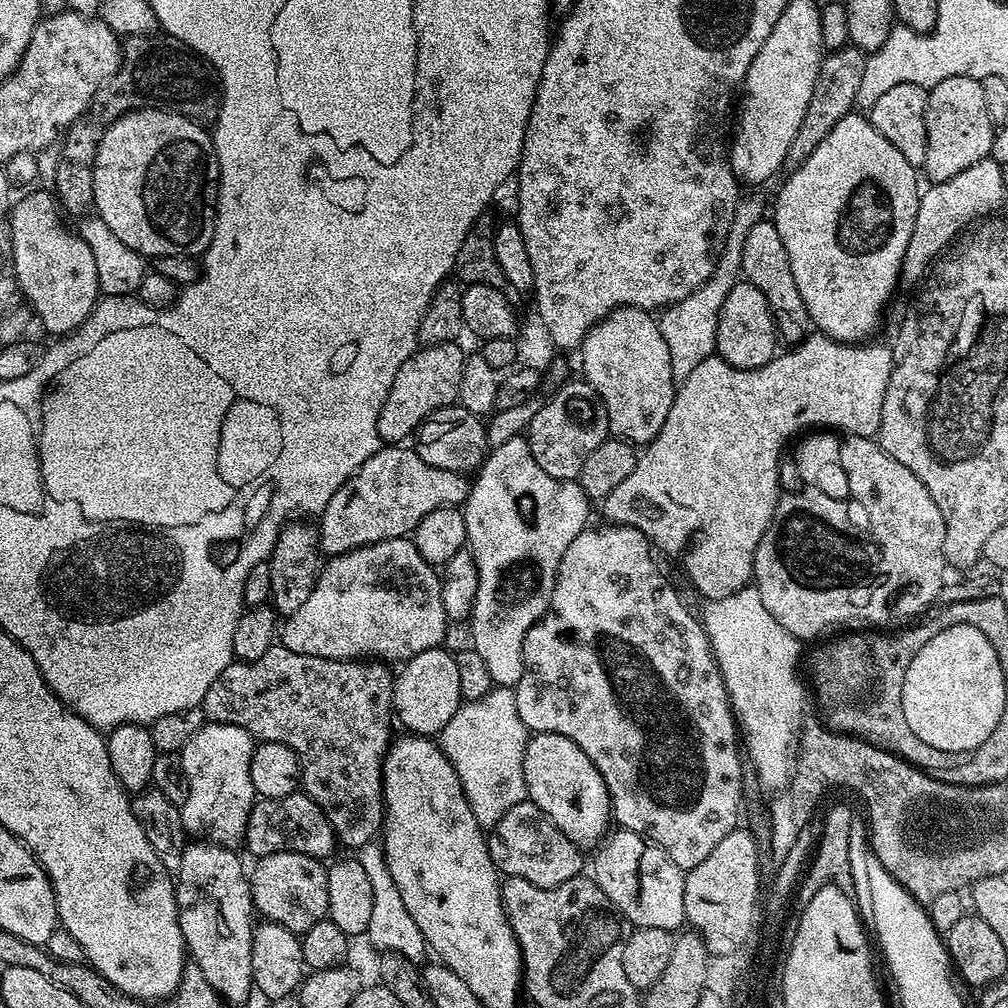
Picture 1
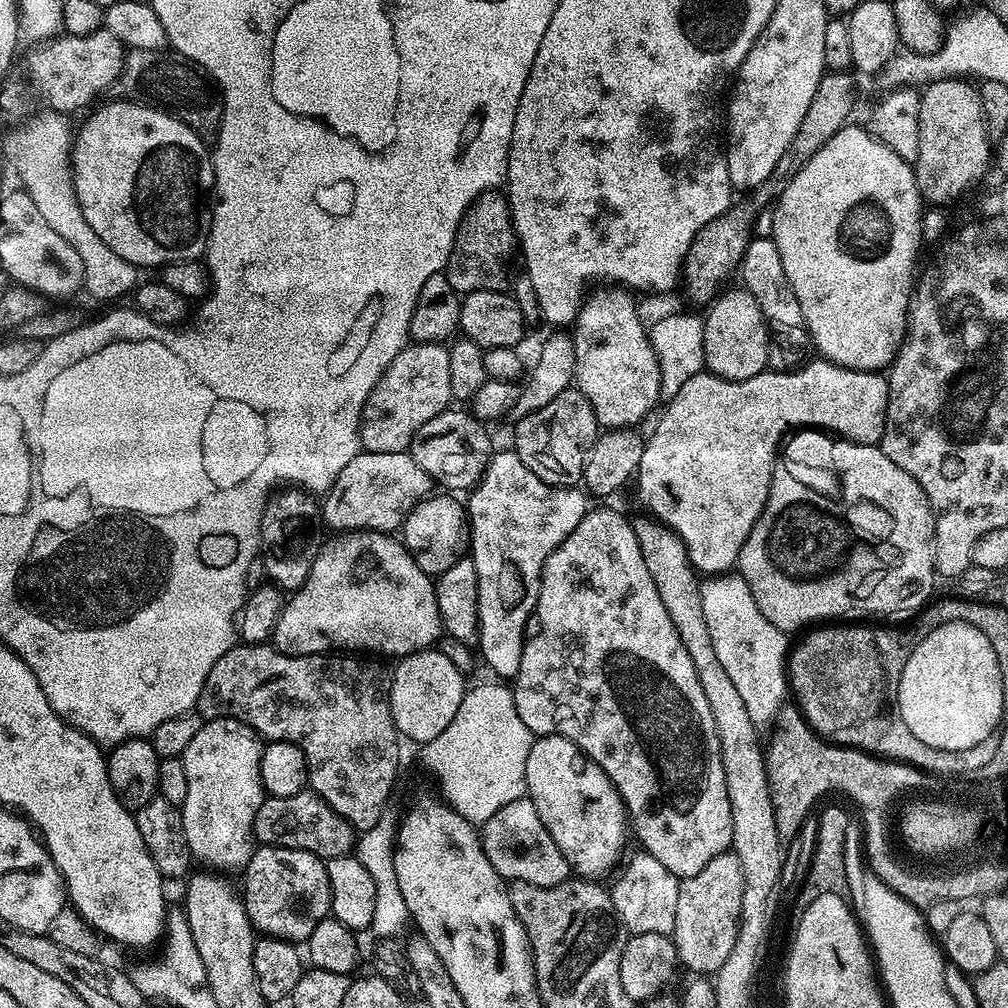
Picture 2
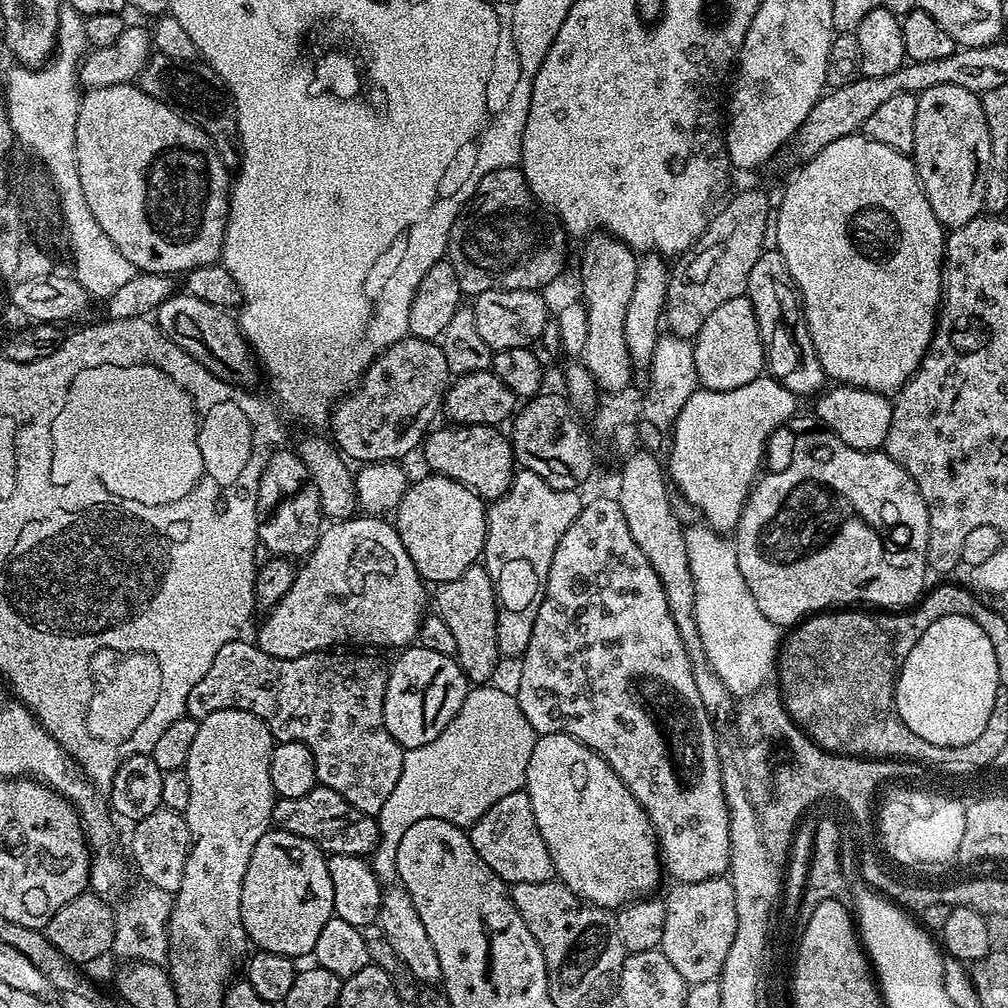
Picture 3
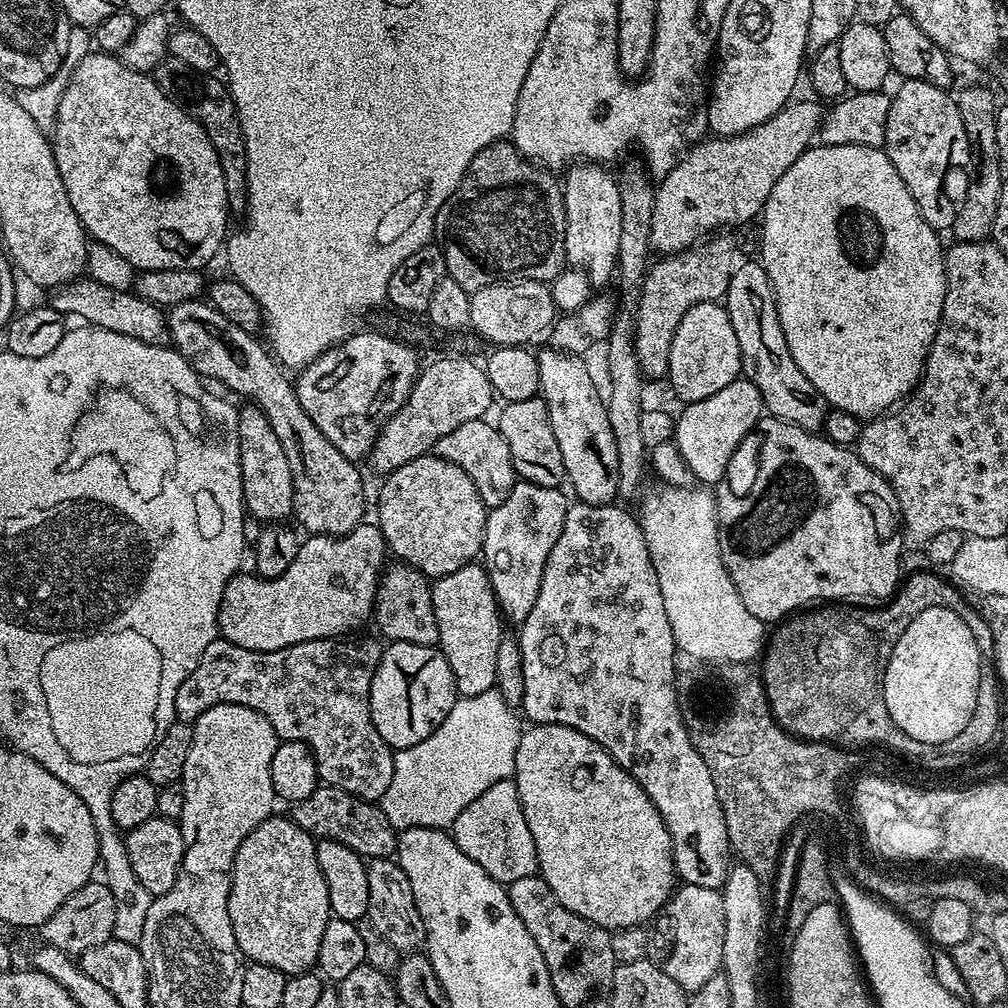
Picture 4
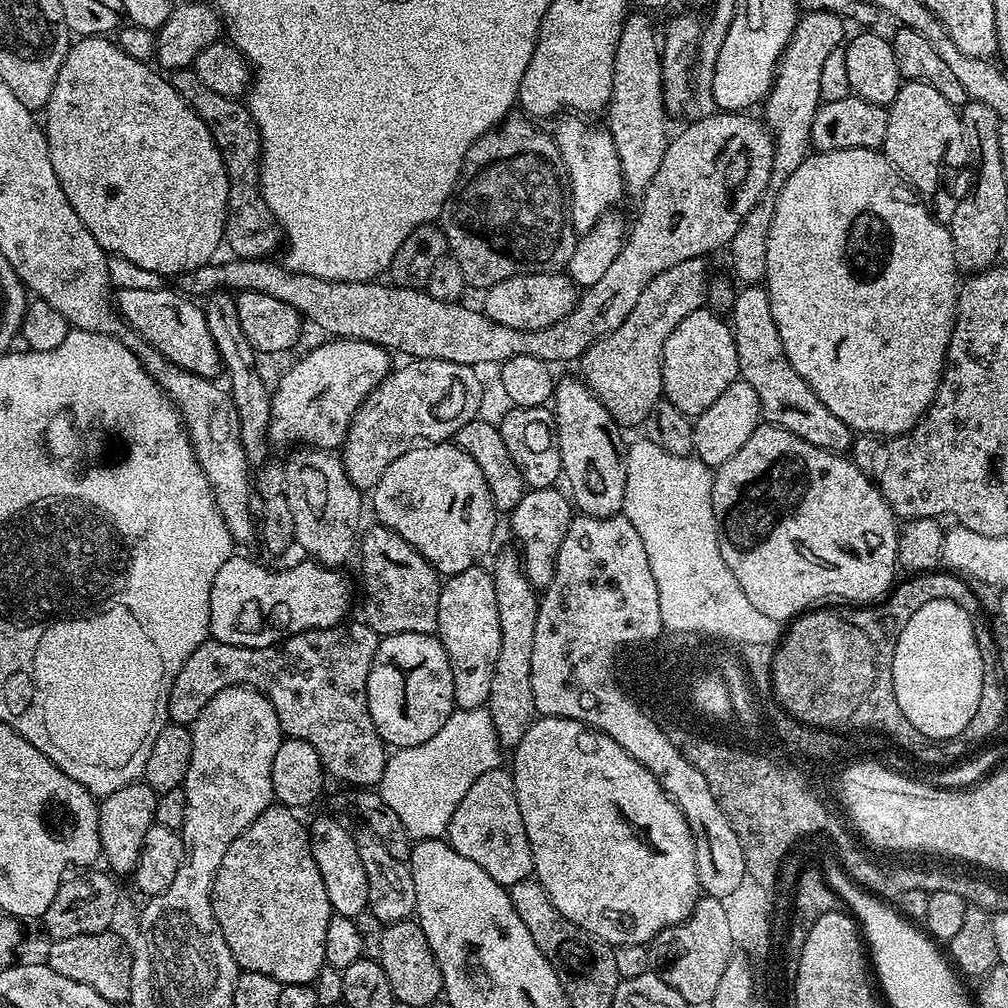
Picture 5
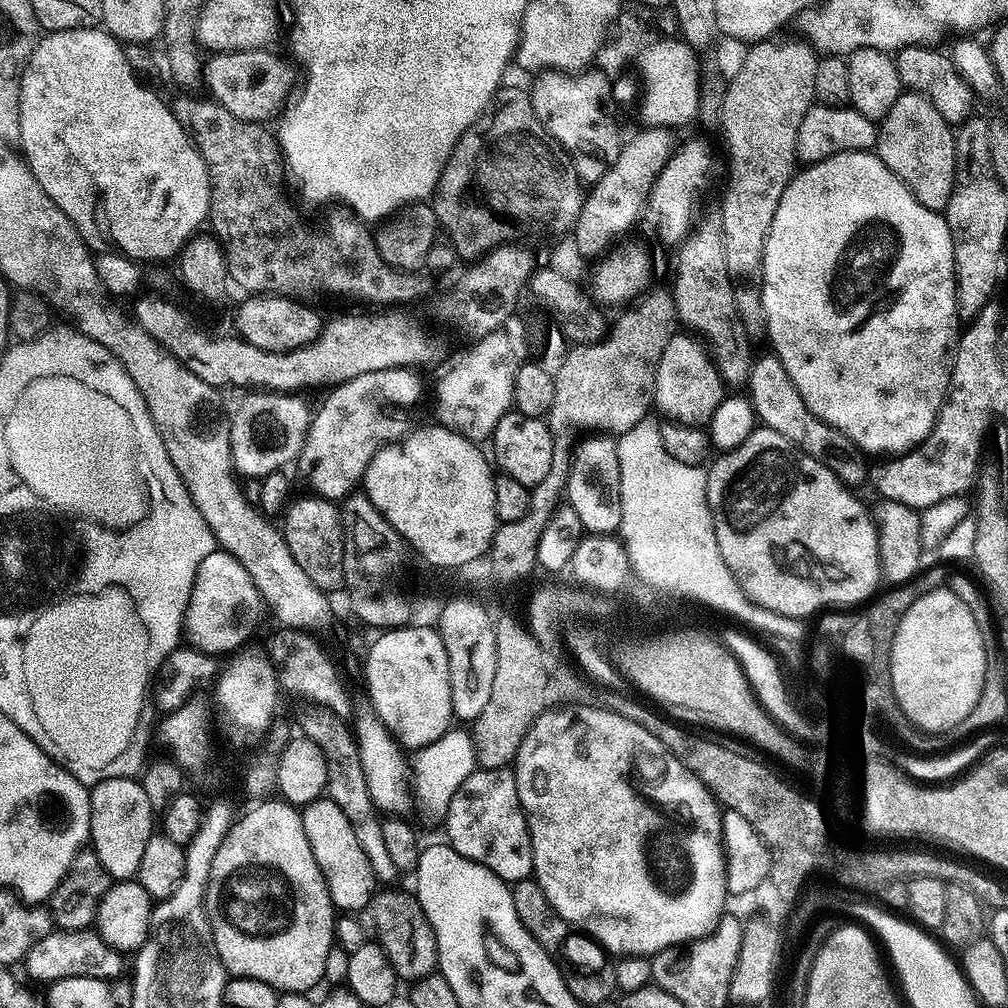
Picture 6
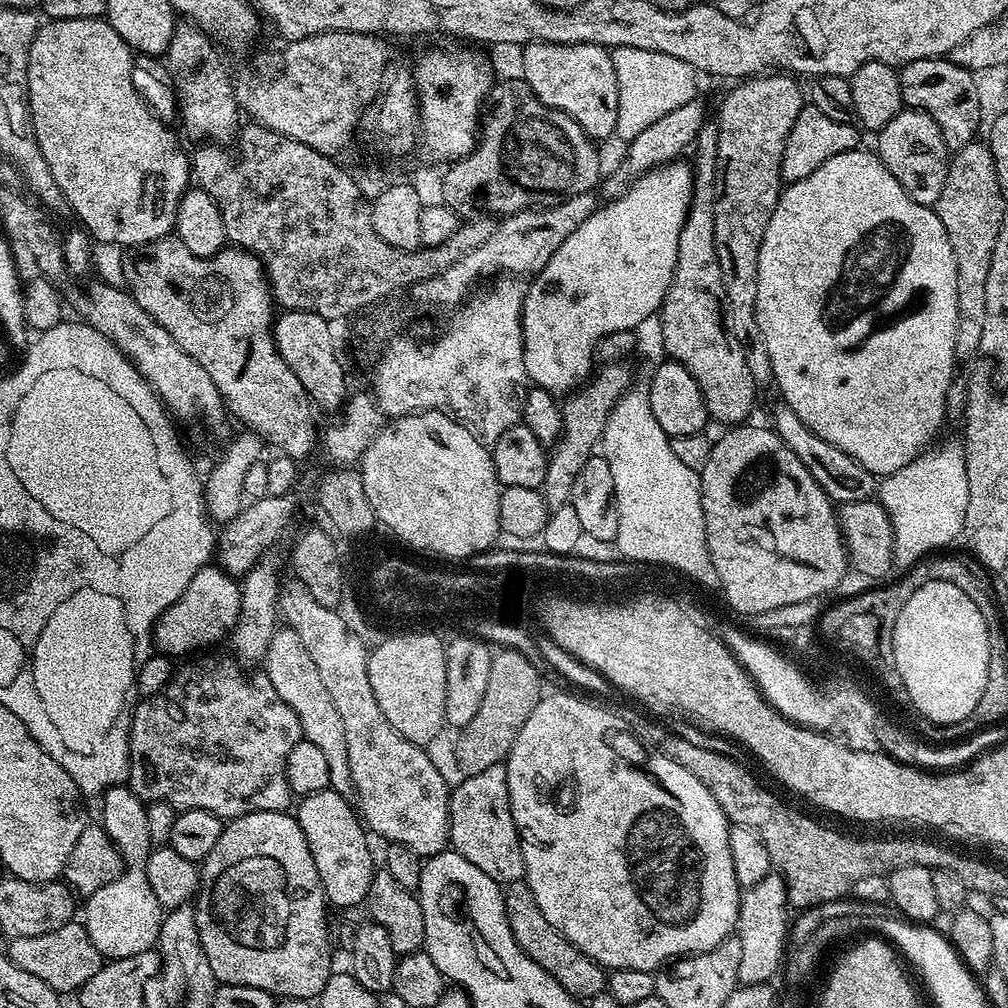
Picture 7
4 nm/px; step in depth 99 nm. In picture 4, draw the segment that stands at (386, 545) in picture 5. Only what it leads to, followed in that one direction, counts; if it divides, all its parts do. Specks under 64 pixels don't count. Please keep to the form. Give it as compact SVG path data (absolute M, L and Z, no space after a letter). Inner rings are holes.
M396 562L391 568L392 565L383 573L374 614L374 624L376 620L380 627L379 635L389 636L387 639L392 642L401 640L418 646L439 645L440 627L434 614L433 581L410 564Z

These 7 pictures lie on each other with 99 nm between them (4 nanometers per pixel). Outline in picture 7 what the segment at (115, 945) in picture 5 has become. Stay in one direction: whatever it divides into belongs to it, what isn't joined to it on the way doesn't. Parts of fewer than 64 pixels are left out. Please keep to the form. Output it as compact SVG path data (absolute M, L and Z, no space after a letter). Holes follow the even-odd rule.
M80 922L50 930L50 934L9 939L7 943L6 955L10 962L14 962L14 966L26 970L26 974L34 978L42 978L42 982L46 982L55 992L61 994L75 993L86 982L90 982L90 978L94 978L94 974L98 974L98 970L106 962L105 957L90 942L83 923Z

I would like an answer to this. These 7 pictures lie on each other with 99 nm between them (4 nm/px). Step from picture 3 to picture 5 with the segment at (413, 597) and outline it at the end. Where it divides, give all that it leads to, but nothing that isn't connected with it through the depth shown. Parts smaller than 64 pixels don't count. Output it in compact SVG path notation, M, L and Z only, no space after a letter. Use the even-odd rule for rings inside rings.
M233 554L218 570L208 602L211 639L243 648L271 648L294 632L334 628L348 612L348 584L343 571L304 558L293 568L270 572L240 554Z

